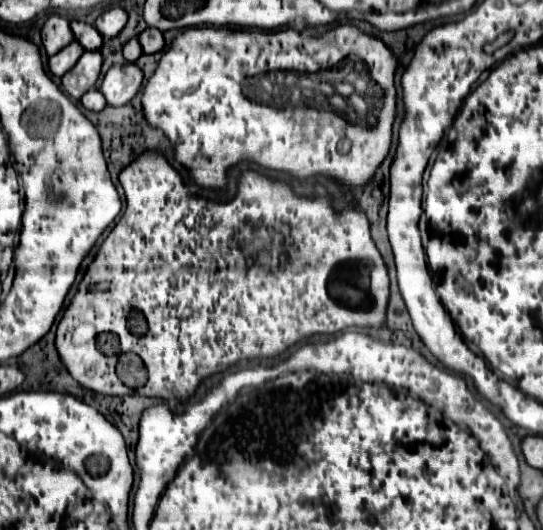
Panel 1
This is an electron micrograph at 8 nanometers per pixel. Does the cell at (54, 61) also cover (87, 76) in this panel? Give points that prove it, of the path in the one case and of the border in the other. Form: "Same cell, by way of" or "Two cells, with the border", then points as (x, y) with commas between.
Two cells, with the border (61, 77), (77, 64), (85, 50)

